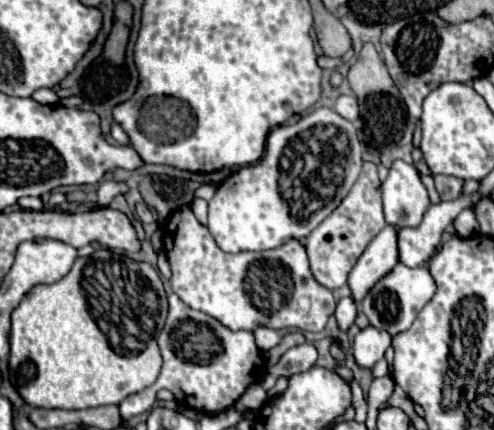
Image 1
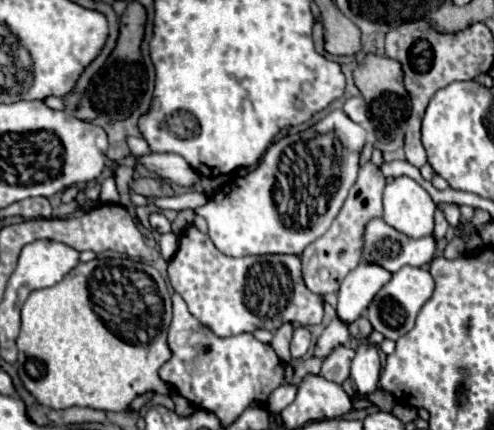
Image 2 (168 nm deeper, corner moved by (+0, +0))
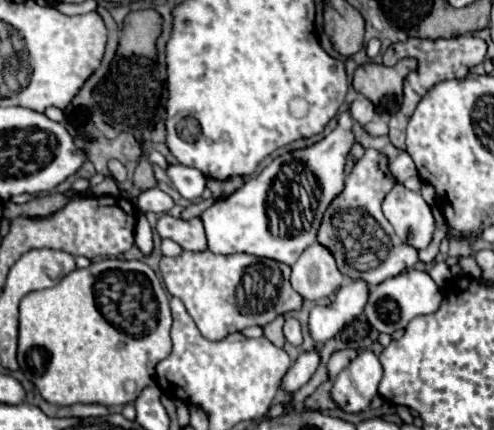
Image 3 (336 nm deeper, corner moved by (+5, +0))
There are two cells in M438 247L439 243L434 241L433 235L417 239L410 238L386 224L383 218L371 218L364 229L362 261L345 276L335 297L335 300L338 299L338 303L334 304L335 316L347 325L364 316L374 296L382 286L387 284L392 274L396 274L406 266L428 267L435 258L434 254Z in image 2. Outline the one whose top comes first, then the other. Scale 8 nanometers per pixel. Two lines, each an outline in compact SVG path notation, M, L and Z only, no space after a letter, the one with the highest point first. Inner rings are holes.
M374 217L367 221L364 229L362 259L370 264L376 264L384 268L390 274L396 274L401 268L406 266L428 267L435 258L434 254L439 247L439 243L434 241L433 235L424 238L410 238L402 232L398 232L392 226L386 224L383 218Z
M362 259L358 267L348 273L335 297L336 317L343 324L350 324L367 313L367 308L387 284L392 274L376 264L367 263Z

